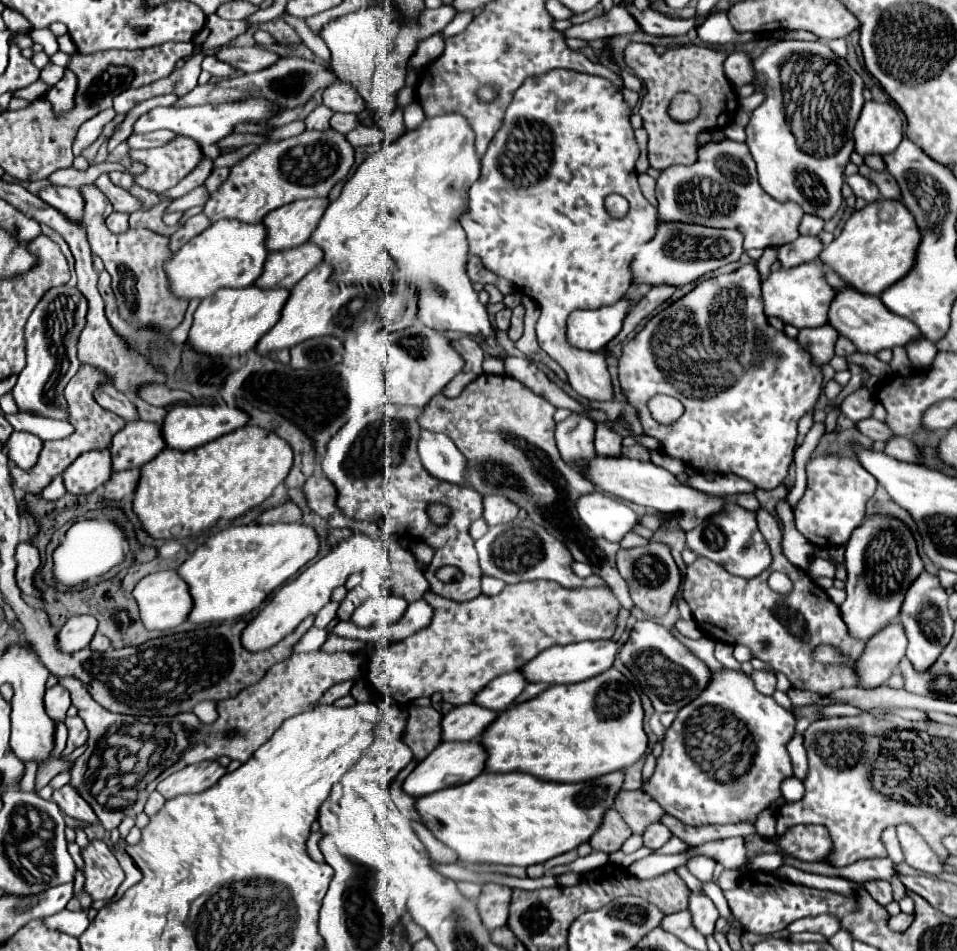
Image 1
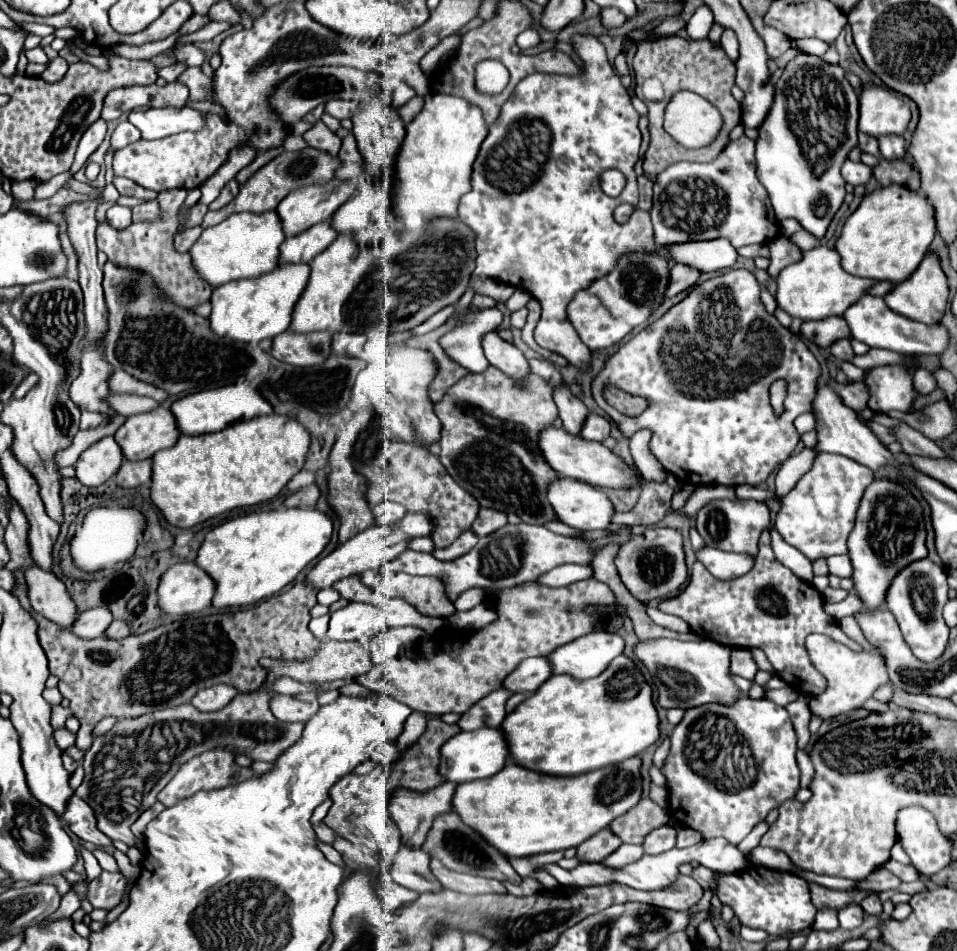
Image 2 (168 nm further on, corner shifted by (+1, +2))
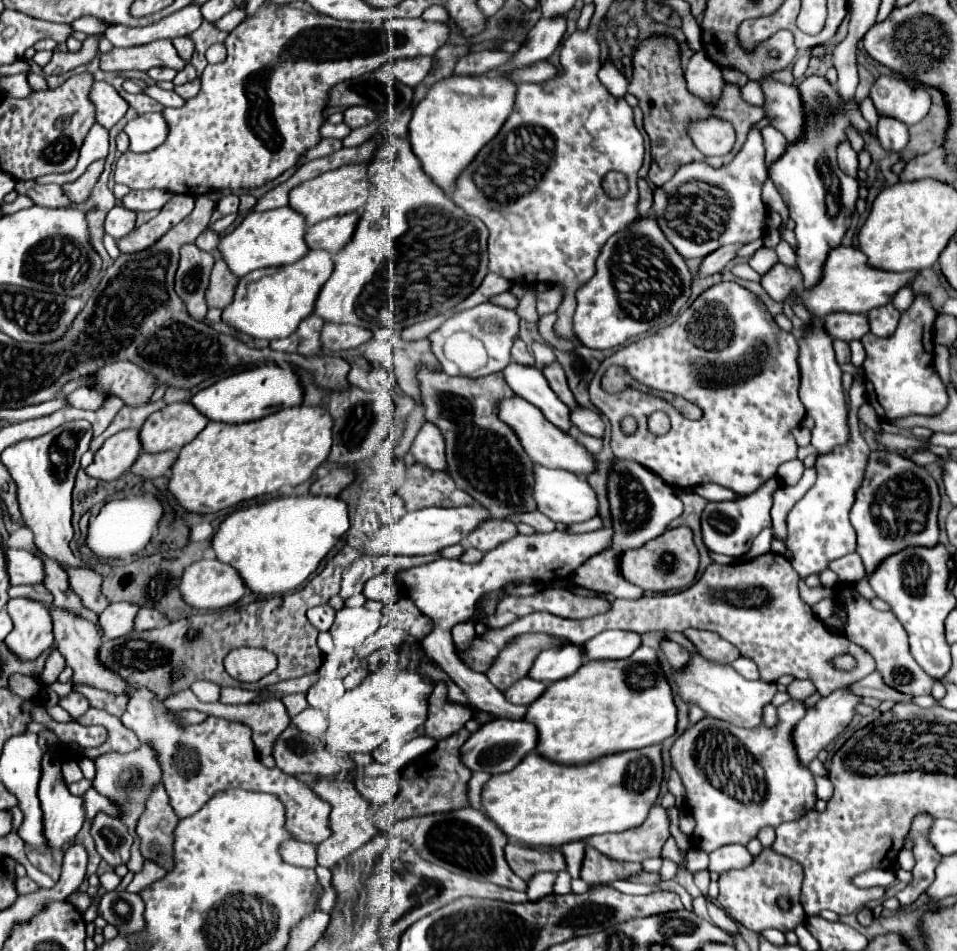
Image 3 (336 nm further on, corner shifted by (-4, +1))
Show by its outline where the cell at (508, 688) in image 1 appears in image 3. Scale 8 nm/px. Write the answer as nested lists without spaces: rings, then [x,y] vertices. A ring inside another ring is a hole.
[[[565,643],[557,649],[545,649],[535,659],[529,671],[529,677],[543,683],[565,679],[583,665],[583,657],[585,657],[583,645],[575,645],[575,643],[569,643],[569,645]]]

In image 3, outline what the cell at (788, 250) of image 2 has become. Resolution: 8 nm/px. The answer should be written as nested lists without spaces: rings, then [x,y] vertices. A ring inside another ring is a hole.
[[[777,263],[769,273],[761,277],[761,287],[773,301],[787,301],[791,291],[801,287],[801,273],[797,269],[785,267],[783,263]]]

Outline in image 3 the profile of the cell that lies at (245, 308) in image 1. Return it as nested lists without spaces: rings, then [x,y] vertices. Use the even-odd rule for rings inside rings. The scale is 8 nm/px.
[[[313,249],[307,257],[293,265],[257,269],[241,277],[233,303],[223,311],[223,321],[239,329],[241,333],[251,335],[253,339],[271,341],[279,337],[289,337],[297,329],[297,325],[313,313],[317,295],[335,269],[331,255],[333,257],[336,254],[323,249]]]

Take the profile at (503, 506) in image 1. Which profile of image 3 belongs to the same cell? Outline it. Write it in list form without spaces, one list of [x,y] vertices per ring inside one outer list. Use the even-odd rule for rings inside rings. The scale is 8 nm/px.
[[[489,519],[485,521],[485,525],[481,525],[481,529],[473,531],[469,537],[467,537],[467,543],[479,551],[489,551],[489,549],[495,549],[497,545],[513,539],[517,535],[517,525],[511,523],[511,521],[495,521],[495,519]]]

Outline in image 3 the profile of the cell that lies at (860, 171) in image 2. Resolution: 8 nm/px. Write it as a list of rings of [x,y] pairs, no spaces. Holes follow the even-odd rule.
[[[841,141],[837,145],[837,161],[839,161],[839,169],[845,175],[857,177],[857,153],[851,149],[849,141]]]

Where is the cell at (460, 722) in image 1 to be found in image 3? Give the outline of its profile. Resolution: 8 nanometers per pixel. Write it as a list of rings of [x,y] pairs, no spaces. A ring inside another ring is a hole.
[[[523,677],[521,681],[513,683],[507,689],[507,701],[513,701],[515,705],[531,705],[537,697],[541,697],[545,689],[547,689],[545,683],[535,681],[531,677]]]

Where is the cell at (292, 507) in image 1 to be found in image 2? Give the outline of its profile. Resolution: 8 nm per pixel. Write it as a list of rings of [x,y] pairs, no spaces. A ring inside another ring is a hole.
[[[310,484],[310,486],[306,486],[306,488],[302,488],[302,490],[294,492],[294,494],[290,494],[284,500],[284,506],[286,508],[314,508],[318,496],[320,496],[320,490],[314,484]]]

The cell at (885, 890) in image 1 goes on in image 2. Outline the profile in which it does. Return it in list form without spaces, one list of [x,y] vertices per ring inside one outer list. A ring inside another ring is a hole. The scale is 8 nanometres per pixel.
[[[876,894],[866,896],[862,900],[862,904],[864,904],[866,914],[870,914],[870,916],[880,916],[882,914],[882,900],[880,900],[880,896],[876,896]]]

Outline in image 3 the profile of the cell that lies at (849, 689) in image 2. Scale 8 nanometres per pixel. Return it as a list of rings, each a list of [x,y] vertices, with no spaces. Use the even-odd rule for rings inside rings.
[[[849,687],[835,691],[829,697],[819,699],[811,709],[807,709],[807,715],[795,725],[793,729],[793,745],[795,745],[795,753],[799,757],[799,763],[803,767],[809,767],[809,763],[819,755],[819,751],[827,749],[827,745],[839,735],[843,733],[843,729],[851,723],[853,715],[855,715],[855,707],[861,703],[859,697],[853,697],[853,693],[849,693]]]

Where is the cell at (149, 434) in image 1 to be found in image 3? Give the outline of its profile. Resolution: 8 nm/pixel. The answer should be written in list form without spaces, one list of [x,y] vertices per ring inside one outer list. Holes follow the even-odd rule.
[[[171,403],[153,413],[141,427],[141,441],[145,453],[159,453],[181,449],[191,443],[205,427],[205,419],[191,403]]]

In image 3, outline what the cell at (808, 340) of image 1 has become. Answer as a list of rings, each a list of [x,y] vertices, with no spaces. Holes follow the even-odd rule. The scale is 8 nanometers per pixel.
[[[829,313],[825,317],[825,329],[833,339],[853,341],[861,339],[865,333],[869,333],[869,317],[863,313]]]

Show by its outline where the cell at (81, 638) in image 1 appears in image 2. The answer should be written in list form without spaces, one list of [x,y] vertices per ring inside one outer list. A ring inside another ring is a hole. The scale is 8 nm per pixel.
[[[92,608],[92,610],[80,612],[70,630],[78,638],[90,640],[90,638],[102,636],[110,622],[112,622],[112,614],[108,612],[108,608]]]

